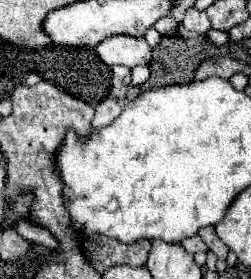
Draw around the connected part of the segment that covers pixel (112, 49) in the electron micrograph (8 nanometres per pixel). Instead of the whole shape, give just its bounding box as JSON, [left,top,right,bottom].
[96,36,152,68]

